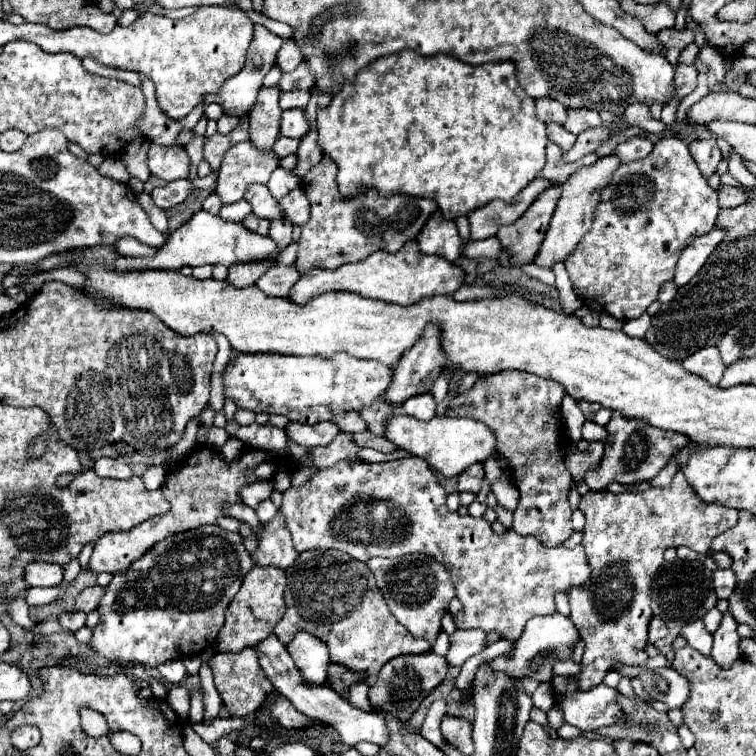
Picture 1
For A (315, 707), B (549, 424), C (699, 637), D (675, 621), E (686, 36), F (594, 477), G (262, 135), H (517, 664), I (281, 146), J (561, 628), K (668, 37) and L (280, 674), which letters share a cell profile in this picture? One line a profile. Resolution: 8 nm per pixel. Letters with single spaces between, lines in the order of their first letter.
A L
B
C
D
E K
F
G
H J
I

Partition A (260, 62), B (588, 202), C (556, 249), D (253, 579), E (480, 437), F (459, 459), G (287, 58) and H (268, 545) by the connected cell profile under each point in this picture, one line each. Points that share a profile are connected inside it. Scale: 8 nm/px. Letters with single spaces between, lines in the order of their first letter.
A
B C
D
E F
G
H

